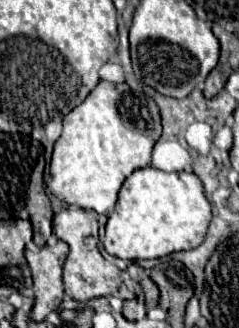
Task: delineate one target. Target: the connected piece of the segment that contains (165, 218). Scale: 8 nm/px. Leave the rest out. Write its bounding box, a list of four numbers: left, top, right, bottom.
[104,167,210,259]

